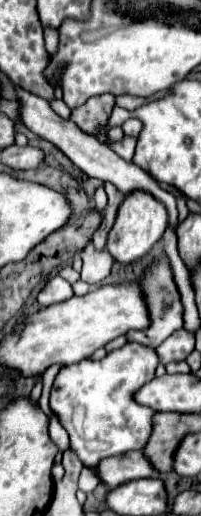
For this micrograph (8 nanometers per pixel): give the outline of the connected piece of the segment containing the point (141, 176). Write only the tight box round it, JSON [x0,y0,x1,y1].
[16,88,178,226]

